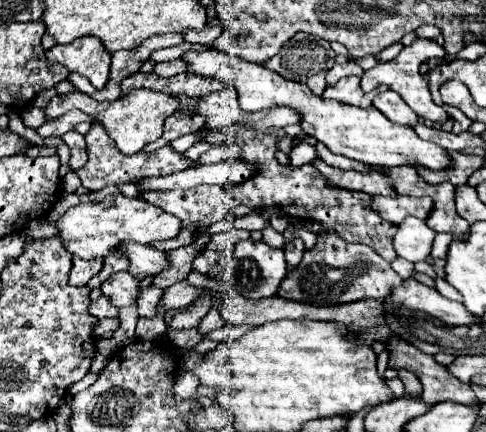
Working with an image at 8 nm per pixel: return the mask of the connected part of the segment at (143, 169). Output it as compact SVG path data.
M94 122L90 132L84 136L86 144L88 144L88 162L76 170L76 174L82 180L82 186L86 186L86 190L100 190L108 184L120 184L120 182L134 182L138 178L146 178L146 176L168 176L180 170L186 170L192 166L192 162L188 162L182 154L174 152L170 146L158 148L152 154L132 154L132 156L122 156L114 144L114 140L110 140L110 136L106 136L104 128Z

